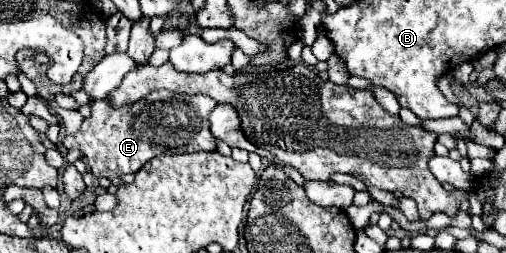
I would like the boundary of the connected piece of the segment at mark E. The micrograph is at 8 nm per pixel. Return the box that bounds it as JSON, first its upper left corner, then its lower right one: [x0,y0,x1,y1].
[64,90,216,178]

